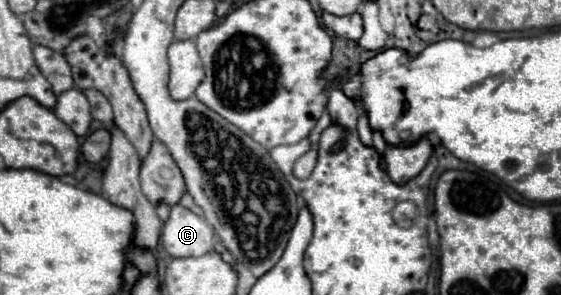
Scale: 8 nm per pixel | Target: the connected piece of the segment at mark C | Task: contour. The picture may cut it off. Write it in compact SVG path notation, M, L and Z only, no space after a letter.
M174 204L162 228L162 246L172 258L196 258L212 250L214 230L198 214Z

